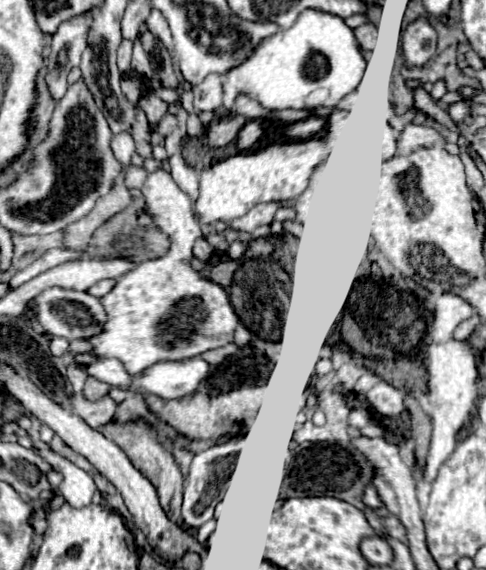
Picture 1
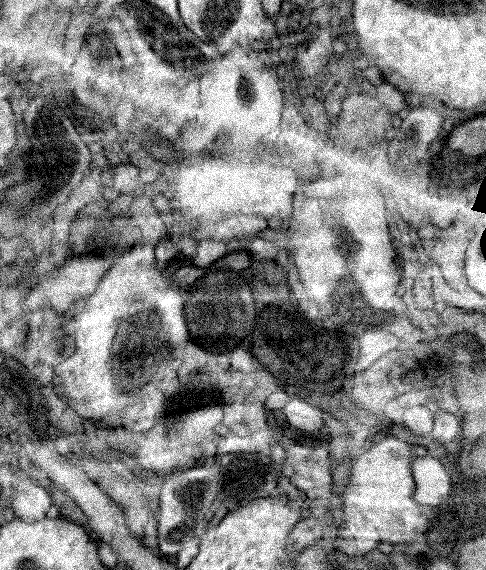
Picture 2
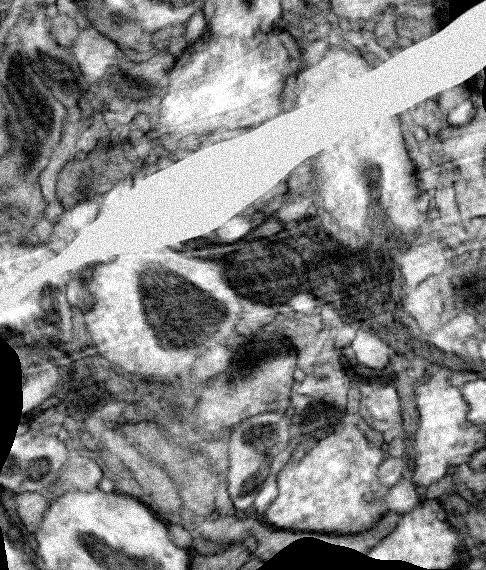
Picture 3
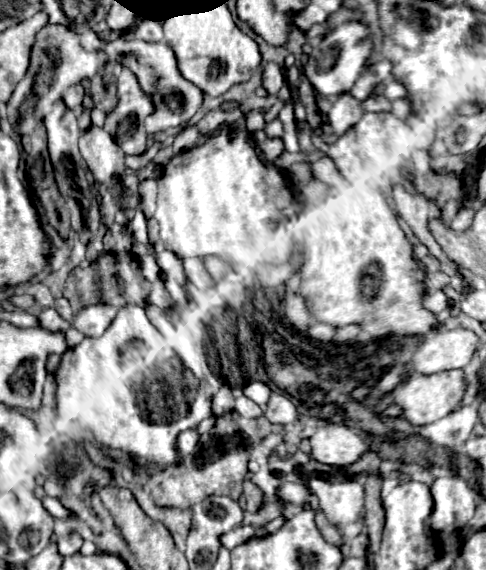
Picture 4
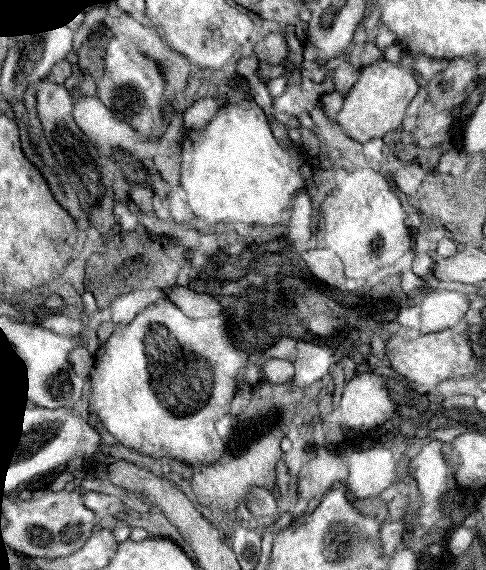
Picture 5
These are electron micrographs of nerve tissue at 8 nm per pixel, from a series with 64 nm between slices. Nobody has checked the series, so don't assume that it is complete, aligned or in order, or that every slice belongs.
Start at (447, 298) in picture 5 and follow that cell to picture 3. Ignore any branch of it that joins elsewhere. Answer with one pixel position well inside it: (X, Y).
(416, 264)

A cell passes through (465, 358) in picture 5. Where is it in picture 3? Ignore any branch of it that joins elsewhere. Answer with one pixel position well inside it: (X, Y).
(425, 304)

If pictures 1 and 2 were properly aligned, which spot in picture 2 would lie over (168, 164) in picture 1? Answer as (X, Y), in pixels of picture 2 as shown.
(135, 157)

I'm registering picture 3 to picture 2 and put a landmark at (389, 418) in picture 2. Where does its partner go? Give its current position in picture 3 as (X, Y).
(440, 348)

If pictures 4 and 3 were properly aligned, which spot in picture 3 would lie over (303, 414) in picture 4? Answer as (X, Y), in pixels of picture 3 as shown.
(344, 317)

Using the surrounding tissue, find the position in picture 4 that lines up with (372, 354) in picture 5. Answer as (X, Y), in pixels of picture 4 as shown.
(350, 403)

